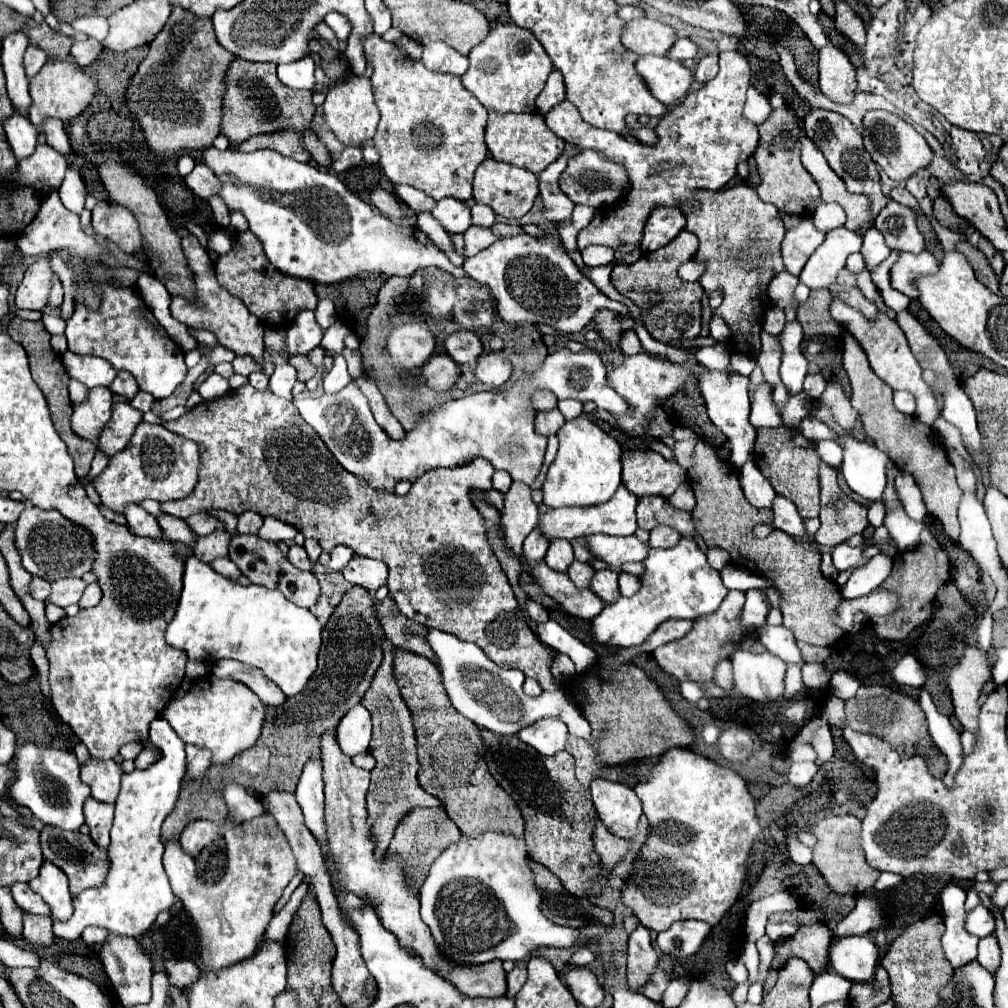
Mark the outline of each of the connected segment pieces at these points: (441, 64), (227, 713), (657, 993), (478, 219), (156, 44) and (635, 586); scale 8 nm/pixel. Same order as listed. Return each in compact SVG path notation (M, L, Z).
M431 42L431 44L423 46L421 62L425 64L425 68L429 68L433 72L449 72L455 76L463 76L469 66L467 56L455 52L451 46L447 46L443 42Z
M205 676L183 698L169 702L163 714L183 742L209 748L213 752L213 764L227 764L233 756L257 742L265 720L265 706L255 692L241 682Z
M659 972L659 974L653 974L653 976L651 976L649 984L643 988L643 994L645 994L649 1000L661 1004L661 996L663 996L665 988L667 988L667 974L661 974L661 972Z
M475 204L471 208L471 214L473 214L473 224L479 224L479 226L493 226L495 224L495 212L491 210L491 206Z
M173 6L167 24L149 44L149 54L137 68L127 88L127 108L131 110L131 114L139 118L147 144L153 152L157 154L175 154L183 150L197 152L213 144L215 136L219 134L219 124L223 116L223 78L233 60L235 56L223 46L219 46L211 18L195 18L195 14L191 14L189 10Z
M621 572L619 574L619 588L621 588L621 596L633 596L639 588L641 588L641 580L633 574L625 574Z

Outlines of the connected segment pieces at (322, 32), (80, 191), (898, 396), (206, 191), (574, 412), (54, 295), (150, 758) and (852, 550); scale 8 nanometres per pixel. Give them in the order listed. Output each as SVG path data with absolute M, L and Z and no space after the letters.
M322 21L321 24L319 24L319 26L317 26L317 30L315 30L315 32L317 32L317 34L319 34L321 38L323 38L323 40L327 40L331 48L339 50L339 40L337 40L335 32L333 32L333 30L331 30L331 28L329 28L329 26L327 26L327 24L325 24L324 21Z
M69 166L69 170L65 172L63 184L59 188L59 196L68 210L77 214L84 210L87 190L85 190L85 182L83 182L81 174L73 166Z
M895 392L895 408L899 408L905 414L915 412L915 398L909 392Z
M197 162L192 172L184 178L186 186L201 200L207 201L211 196L219 194L219 182L213 176L213 170Z
M563 400L563 402L559 402L557 408L563 412L563 416L567 418L567 420L573 418L573 416L580 416L583 412L583 404L577 402L577 400Z
M55 276L55 278L53 278L51 296L49 296L49 306L61 306L61 302L63 302L63 288L61 288L61 282L59 282L59 278Z
M143 748L143 750L141 750L141 754L135 758L135 768L143 770L143 768L151 766L151 764L153 764L157 758L159 758L159 756L157 756L153 750L147 750L147 748Z
M847 542L843 544L837 544L833 546L831 550L831 556L833 556L833 564L839 572L843 570L849 570L849 572L855 572L859 568L865 566L865 558L863 558L863 552L865 552L865 546L851 546Z

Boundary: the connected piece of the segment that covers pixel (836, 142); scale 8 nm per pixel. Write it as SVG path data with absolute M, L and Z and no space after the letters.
M813 108L807 116L805 116L805 134L817 144L817 148L825 154L829 166L843 178L843 182L847 184L849 192L855 194L865 194L871 200L871 212L879 214L885 204L889 202L887 196L881 192L881 180L879 180L879 172L875 162L871 160L871 156L865 152L863 146L863 138L861 132L847 120L841 118L841 114L835 114L831 110L823 110L823 108Z

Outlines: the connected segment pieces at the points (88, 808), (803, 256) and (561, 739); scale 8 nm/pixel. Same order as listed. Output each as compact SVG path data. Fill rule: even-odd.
M95 798L85 802L85 820L91 828L91 838L101 848L109 846L109 830L113 824L113 804L103 804Z
M805 218L799 222L799 226L787 230L785 240L781 242L781 258L785 262L785 268L791 274L799 276L805 262L817 250L817 246L821 246L823 240L825 234L813 226L811 218Z
M541 718L539 722L523 728L519 738L541 754L557 754L565 748L567 726L559 718Z

